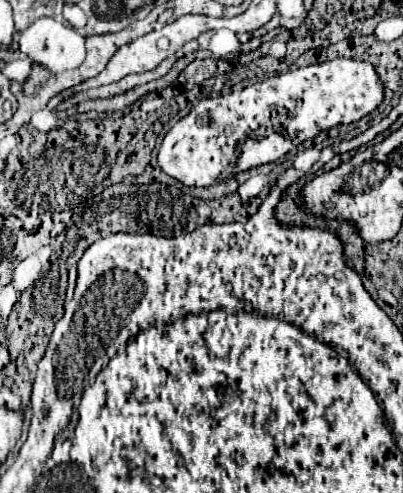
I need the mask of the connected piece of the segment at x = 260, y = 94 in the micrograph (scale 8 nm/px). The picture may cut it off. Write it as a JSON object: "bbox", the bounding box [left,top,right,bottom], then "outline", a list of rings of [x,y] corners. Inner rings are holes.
{"bbox":[158,59,384,187],"outline":[[[332,59],[300,67],[230,95],[202,99],[166,133],[158,163],[164,173],[188,187],[210,187],[236,173],[280,159],[324,129],[362,119],[382,99],[384,85],[370,63]]]}

